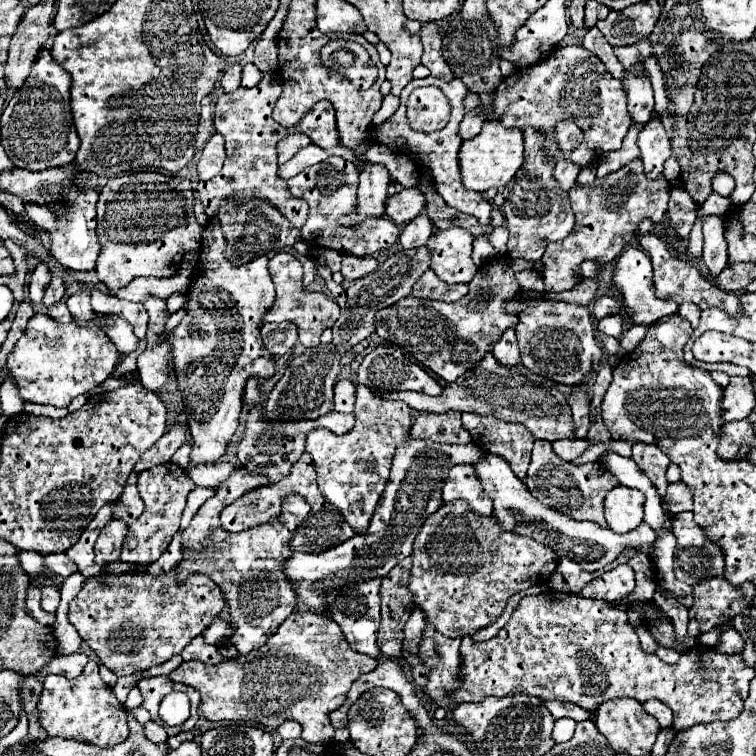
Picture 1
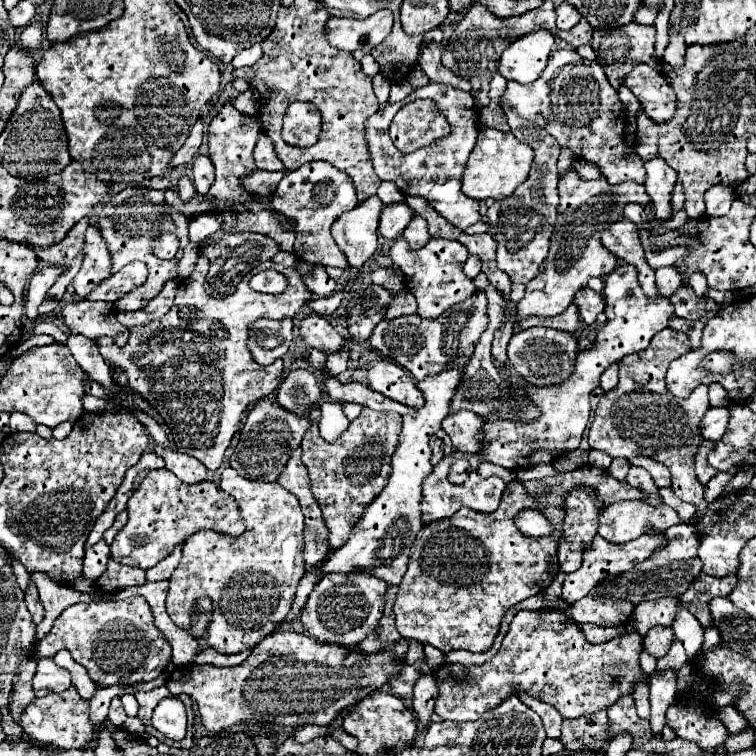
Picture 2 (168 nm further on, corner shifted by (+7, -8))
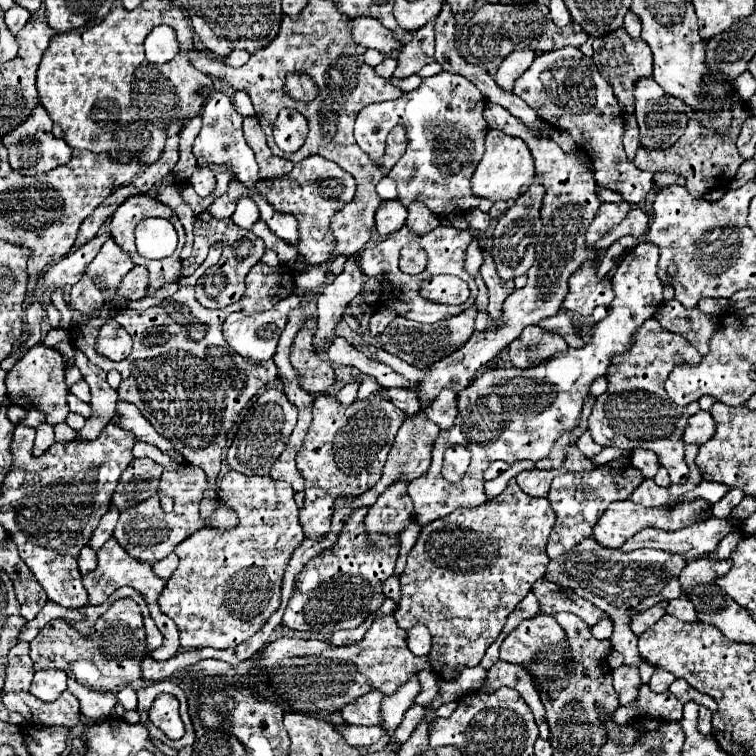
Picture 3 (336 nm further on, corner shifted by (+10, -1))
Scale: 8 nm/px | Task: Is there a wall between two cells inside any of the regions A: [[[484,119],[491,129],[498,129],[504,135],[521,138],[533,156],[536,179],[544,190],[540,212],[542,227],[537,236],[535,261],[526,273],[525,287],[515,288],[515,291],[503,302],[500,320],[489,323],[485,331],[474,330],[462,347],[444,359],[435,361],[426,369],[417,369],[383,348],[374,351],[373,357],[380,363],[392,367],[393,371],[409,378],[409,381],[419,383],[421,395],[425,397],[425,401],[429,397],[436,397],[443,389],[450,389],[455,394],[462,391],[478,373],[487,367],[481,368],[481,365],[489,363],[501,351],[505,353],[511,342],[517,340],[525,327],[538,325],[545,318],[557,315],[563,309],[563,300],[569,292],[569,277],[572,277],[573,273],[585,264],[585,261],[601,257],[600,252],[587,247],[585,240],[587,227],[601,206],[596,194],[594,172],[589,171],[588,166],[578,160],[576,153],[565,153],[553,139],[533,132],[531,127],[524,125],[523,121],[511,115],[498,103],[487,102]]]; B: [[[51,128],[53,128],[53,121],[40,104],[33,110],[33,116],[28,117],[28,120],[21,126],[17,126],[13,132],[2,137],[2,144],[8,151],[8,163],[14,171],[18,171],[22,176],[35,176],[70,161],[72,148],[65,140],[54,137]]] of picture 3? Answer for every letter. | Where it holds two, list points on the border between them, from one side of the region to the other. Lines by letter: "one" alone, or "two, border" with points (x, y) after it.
A: one
B: one

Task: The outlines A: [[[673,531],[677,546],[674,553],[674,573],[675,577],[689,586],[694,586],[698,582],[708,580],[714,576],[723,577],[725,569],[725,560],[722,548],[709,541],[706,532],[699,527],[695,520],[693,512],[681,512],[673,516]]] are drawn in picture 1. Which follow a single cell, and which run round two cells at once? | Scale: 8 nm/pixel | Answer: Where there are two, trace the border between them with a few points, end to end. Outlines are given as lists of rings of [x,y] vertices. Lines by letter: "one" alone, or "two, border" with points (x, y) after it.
A: one

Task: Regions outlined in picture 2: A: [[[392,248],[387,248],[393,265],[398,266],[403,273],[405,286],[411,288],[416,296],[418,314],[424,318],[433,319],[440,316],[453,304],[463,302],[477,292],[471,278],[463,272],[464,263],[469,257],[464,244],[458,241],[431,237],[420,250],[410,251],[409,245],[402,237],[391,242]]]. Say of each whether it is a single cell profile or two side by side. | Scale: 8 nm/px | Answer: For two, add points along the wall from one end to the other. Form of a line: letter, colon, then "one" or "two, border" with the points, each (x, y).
A: one

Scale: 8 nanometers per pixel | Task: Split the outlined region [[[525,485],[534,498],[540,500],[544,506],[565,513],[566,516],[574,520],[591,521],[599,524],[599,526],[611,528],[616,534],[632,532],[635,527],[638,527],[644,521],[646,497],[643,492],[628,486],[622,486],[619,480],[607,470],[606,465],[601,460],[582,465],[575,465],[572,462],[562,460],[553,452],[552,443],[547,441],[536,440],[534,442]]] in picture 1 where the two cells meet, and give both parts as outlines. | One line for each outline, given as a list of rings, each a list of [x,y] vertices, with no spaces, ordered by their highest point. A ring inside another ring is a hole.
[[[543,440],[534,442],[525,485],[544,506],[574,520],[591,521],[602,527],[608,527],[604,517],[604,497],[612,488],[622,486],[601,460],[582,465],[566,462],[553,452],[552,443]]]
[[[616,486],[604,497],[604,517],[616,534],[632,532],[644,521],[646,497],[628,486]]]

